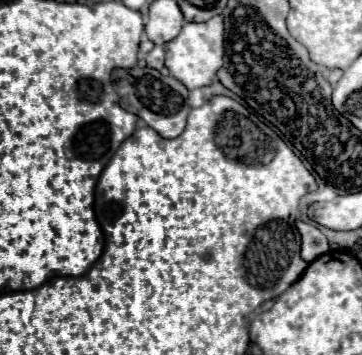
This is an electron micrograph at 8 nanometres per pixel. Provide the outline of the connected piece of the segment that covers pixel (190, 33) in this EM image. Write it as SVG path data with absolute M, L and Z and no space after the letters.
M215 16L203 24L185 24L179 36L165 44L165 66L171 76L183 82L189 90L207 86L215 80L217 70L223 66L223 16Z

